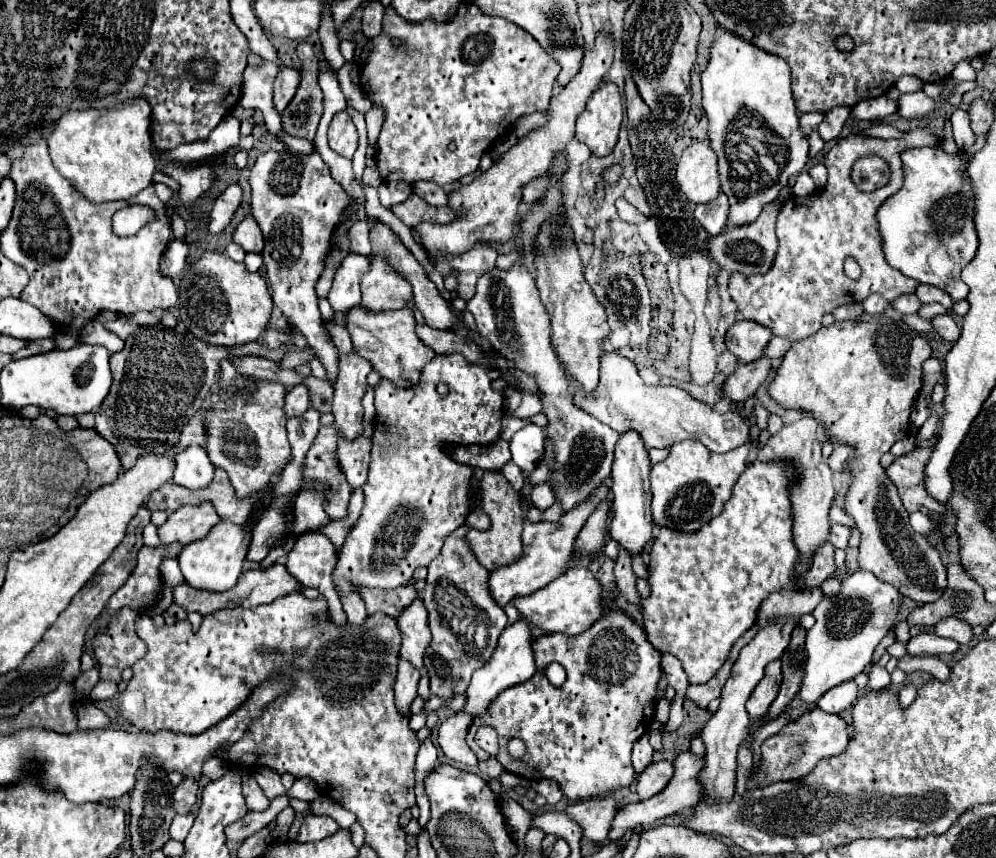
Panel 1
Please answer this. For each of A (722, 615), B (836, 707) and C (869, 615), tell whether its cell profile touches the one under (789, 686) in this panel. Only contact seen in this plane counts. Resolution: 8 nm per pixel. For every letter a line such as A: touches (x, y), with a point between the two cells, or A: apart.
A: apart
B: apart
C: touches (804, 663)

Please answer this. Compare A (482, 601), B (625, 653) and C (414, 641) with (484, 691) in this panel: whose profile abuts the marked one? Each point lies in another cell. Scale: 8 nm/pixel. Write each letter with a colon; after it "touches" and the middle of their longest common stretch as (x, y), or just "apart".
A: touches (488, 660)
B: touches (513, 685)
C: apart

